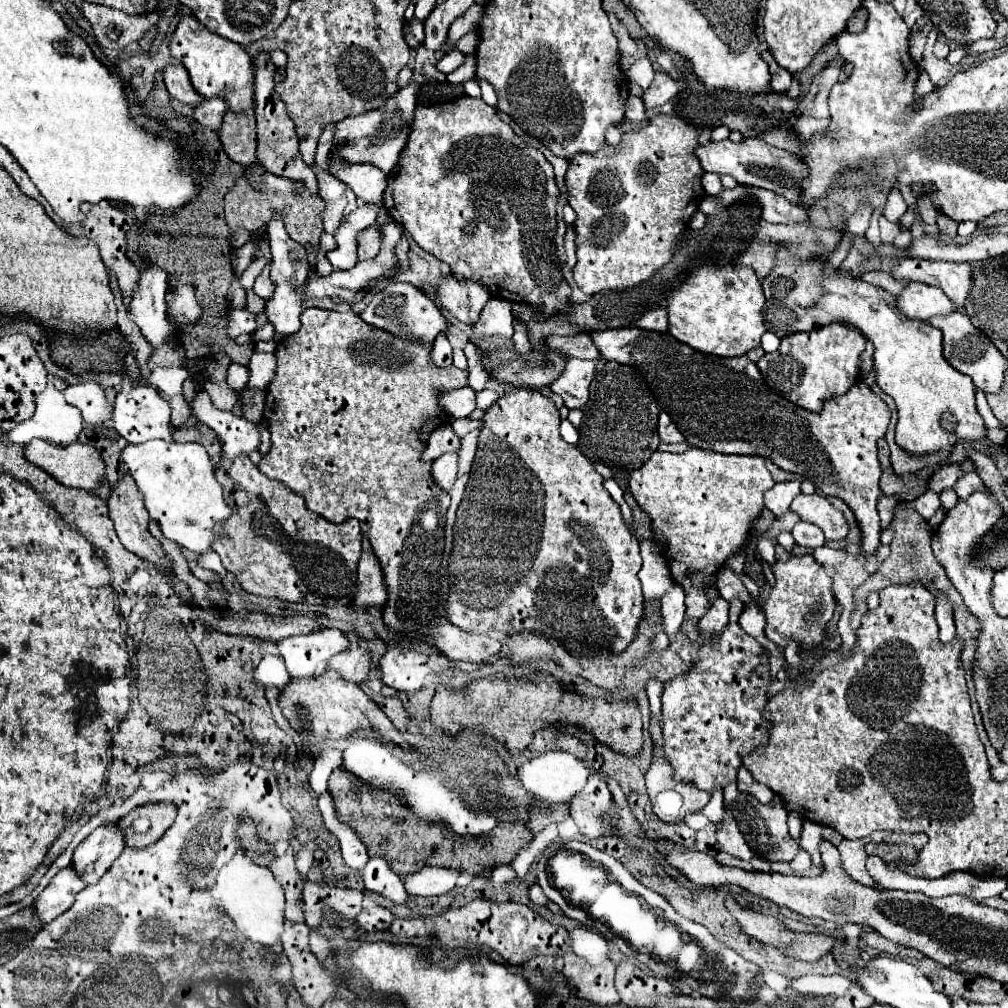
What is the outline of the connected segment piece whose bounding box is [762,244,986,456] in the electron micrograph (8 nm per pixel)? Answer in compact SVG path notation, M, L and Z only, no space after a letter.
M784 244L778 246L774 268L764 278L762 288L766 294L764 324L778 338L840 322L860 330L874 344L876 384L896 402L896 442L906 452L922 456L946 450L960 440L986 436L984 420L976 410L974 382L946 362L942 354L942 330L902 318L894 296L884 288L868 284L840 268L832 268L826 274L824 258L796 258Z

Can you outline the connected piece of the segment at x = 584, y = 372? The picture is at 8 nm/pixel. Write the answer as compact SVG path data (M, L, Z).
M566 358L562 374L556 378L556 394L562 396L566 408L582 408L588 402L588 388L592 382L592 376L596 372L594 360L578 360L578 358Z

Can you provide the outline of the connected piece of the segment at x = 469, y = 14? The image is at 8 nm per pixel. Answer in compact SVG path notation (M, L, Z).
M473 5L465 14L457 18L452 23L452 26L450 26L450 30L448 30L446 50L450 50L450 48L452 48L452 44L454 44L456 40L460 40L464 34L468 34L468 32L476 30L483 14L484 6L481 7L481 5Z

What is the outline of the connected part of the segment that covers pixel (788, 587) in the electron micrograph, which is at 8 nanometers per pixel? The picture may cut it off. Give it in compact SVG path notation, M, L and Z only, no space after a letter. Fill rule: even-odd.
M812 554L804 556L792 556L786 562L778 562L772 568L776 576L776 584L766 592L762 588L764 582L760 582L760 608L766 614L766 636L774 644L786 646L788 638L794 638L802 644L820 642L824 634L824 626L832 618L834 600L832 600L832 578L824 572L824 568L812 558Z

